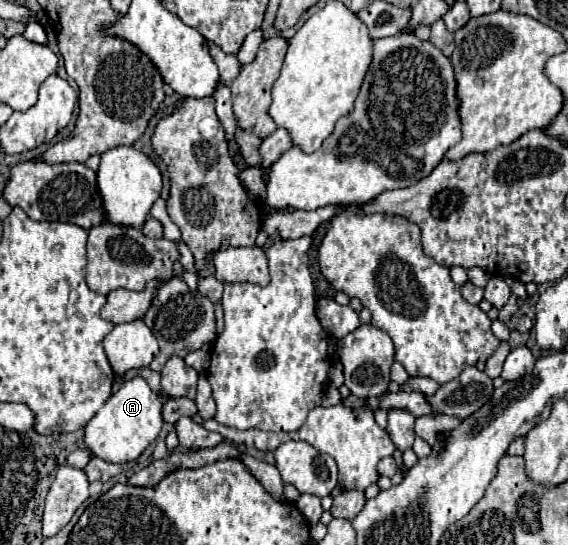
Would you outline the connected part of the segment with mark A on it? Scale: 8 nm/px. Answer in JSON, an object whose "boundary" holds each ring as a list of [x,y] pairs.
{"boundary":[[[143,377],[125,381],[119,391],[115,391],[97,411],[97,415],[85,425],[85,447],[93,455],[111,463],[135,461],[157,439],[163,427],[161,407],[163,403],[159,395],[151,391],[149,383]]]}

